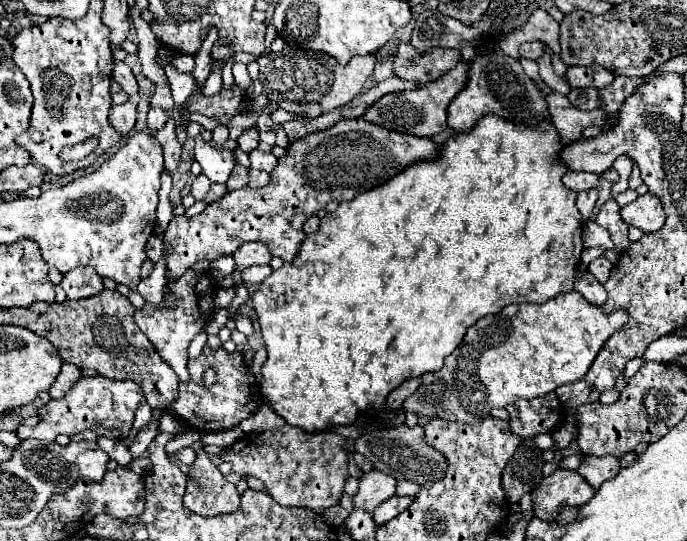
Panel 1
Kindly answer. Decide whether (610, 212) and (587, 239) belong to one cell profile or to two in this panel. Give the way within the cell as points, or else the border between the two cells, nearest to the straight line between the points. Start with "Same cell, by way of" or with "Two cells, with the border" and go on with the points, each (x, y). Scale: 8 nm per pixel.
Two cells, with the border (595, 221), (600, 226), (603, 226), (609, 232), (609, 235), (612, 237), (612, 240), (614, 241), (615, 249)

